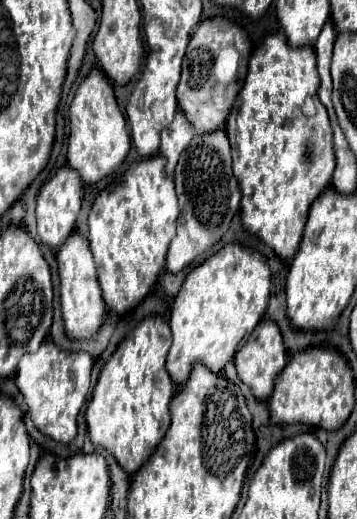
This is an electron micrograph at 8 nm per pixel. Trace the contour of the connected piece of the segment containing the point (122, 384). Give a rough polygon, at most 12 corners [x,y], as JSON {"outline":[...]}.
{"outline":[[164,317],[100,371],[90,441],[134,475],[170,423]]}

